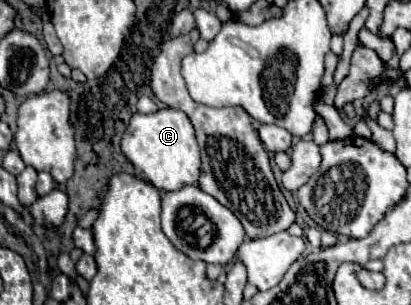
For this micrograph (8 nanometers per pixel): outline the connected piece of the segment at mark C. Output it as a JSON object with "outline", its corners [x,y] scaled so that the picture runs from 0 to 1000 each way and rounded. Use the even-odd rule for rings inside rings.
{"outline":[[[394,354],[375,374],[326,374],[297,452],[297,498],[384,623],[438,623],[487,584],[487,492],[472,413],[438,361]]]}

